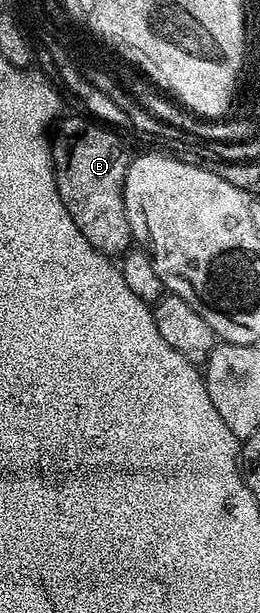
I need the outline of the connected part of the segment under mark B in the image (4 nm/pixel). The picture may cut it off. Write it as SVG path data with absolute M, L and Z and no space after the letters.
M88 118L63 119L57 139L55 135L51 143L59 197L63 205L67 205L67 213L71 213L71 221L75 221L79 233L87 237L94 249L103 255L120 257L134 242L125 212L125 174L130 156L125 155L125 147L116 130Z

